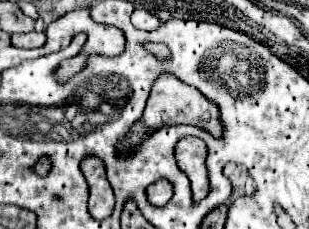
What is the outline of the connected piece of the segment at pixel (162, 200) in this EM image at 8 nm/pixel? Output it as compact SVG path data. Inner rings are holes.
M166 179L158 180L157 182L148 186L148 200L154 206L164 206L170 198L172 198L172 184Z

